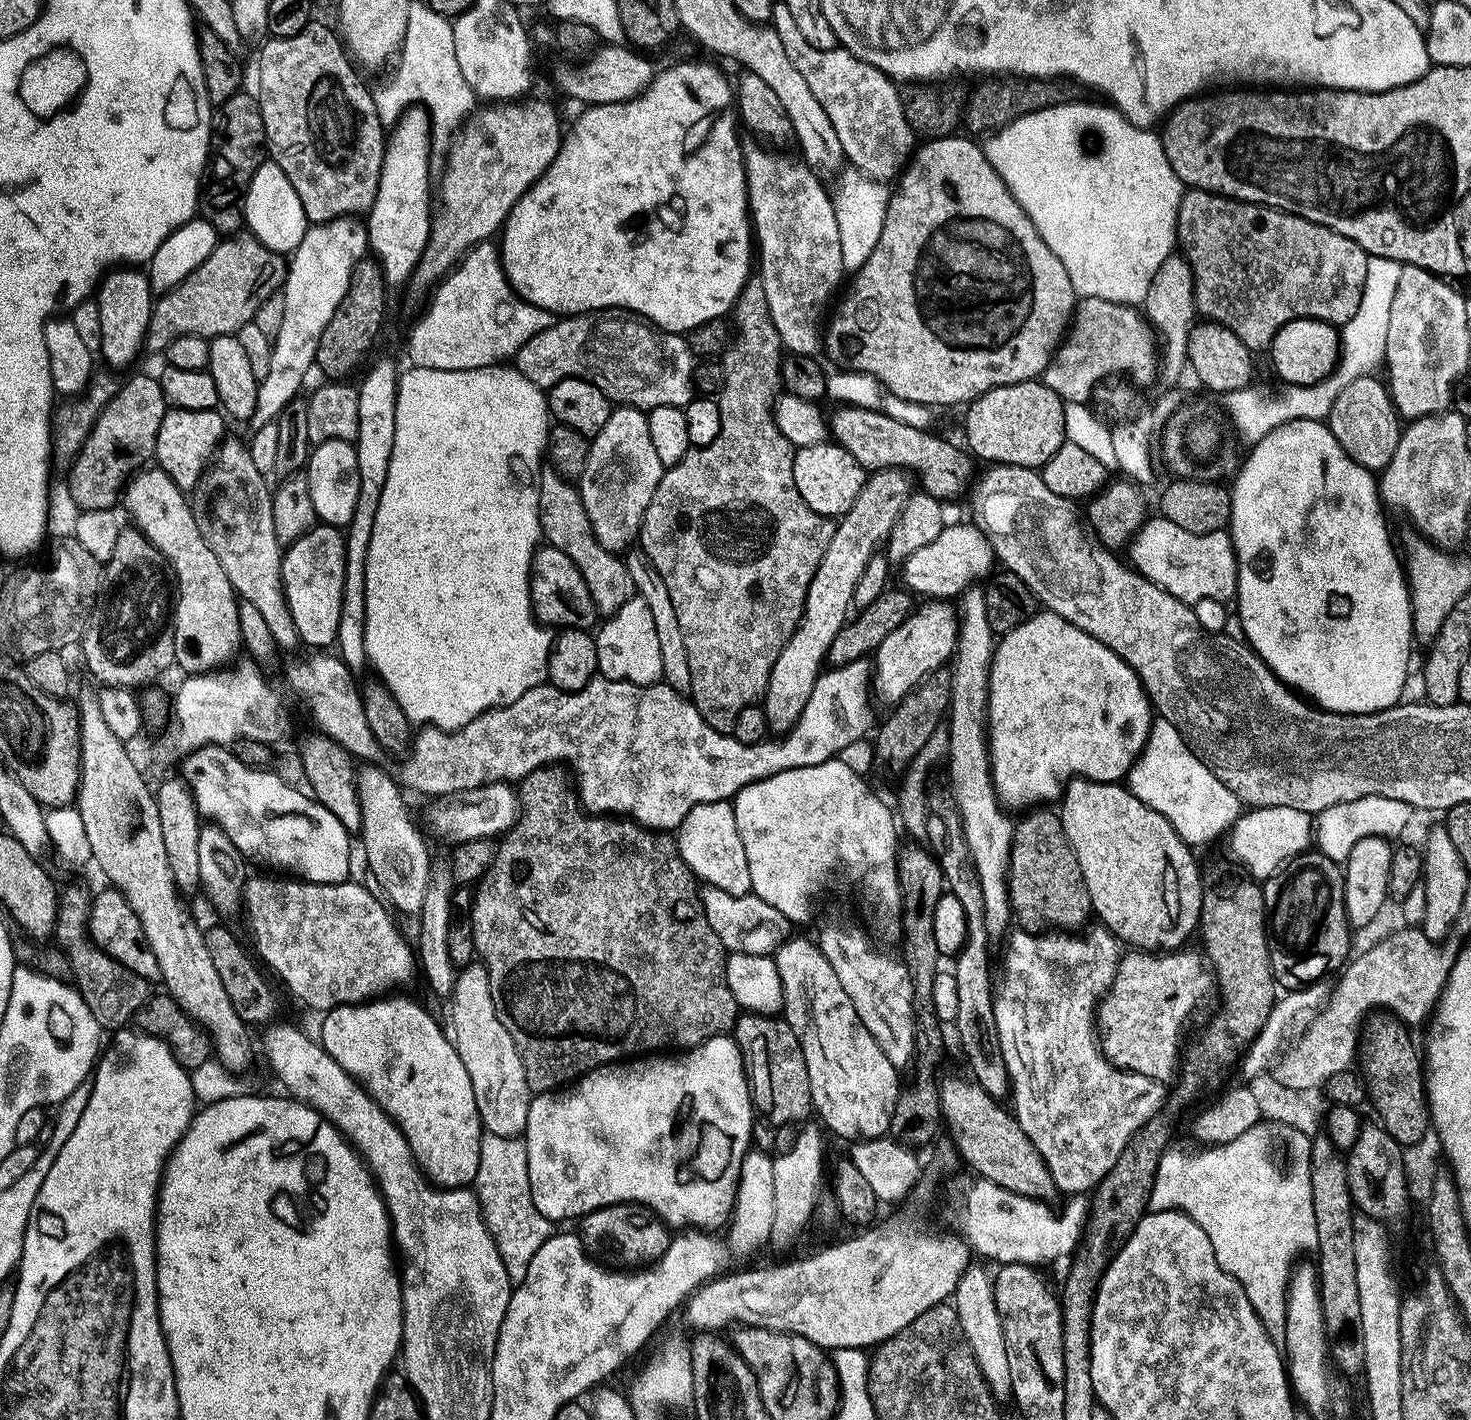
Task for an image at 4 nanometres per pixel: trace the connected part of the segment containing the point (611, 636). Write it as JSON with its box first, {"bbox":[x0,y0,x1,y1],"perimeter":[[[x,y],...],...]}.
{"bbox":[595,594,663,688],"perimeter":[[[637,594],[621,612],[607,619],[595,633],[598,646],[599,675],[605,680],[625,680],[643,688],[663,681],[662,646],[658,642],[658,629],[649,601]]]}

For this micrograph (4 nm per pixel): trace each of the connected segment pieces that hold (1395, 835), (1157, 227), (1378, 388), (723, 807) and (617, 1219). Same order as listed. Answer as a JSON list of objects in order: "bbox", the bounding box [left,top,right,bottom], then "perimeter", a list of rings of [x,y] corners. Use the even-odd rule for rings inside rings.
[{"bbox":[1316,797,1416,864],"perimeter":[[[1366,797],[1350,803],[1340,803],[1319,815],[1316,822],[1316,844],[1318,848],[1320,846],[1319,851],[1324,856],[1344,864],[1347,863],[1354,846],[1367,837],[1399,839],[1414,813],[1416,811],[1410,805],[1386,797]]]},{"bbox":[986,103,1186,306],"perimeter":[[[1076,103],[1057,104],[1055,108],[1031,112],[1029,116],[1024,116],[1021,120],[1016,120],[1005,128],[1001,128],[989,139],[992,141],[986,144],[988,162],[1002,178],[1002,182],[1006,182],[1006,186],[1012,191],[1014,198],[1022,206],[1022,210],[1026,210],[1026,214],[1032,219],[1038,230],[1038,234],[1046,242],[1046,246],[1050,246],[1050,250],[1054,250],[1054,254],[1058,254],[1058,258],[1062,258],[1062,266],[1066,266],[1066,274],[1070,274],[1070,282],[1074,282],[1077,297],[1140,306],[1147,301],[1155,275],[1162,270],[1163,264],[1174,255],[1174,249],[1178,244],[1176,223],[1180,217],[1180,207],[1184,201],[1186,186],[1178,178],[1178,174],[1174,174],[1174,166],[1170,166],[1170,158],[1166,158],[1164,141],[1155,131],[1136,128],[1124,118],[1121,112],[1117,112],[1111,106],[1099,108],[1096,104]]]},{"bbox":[1326,374,1402,474],"perimeter":[[[1372,374],[1359,377],[1346,390],[1342,391],[1341,397],[1334,404],[1333,412],[1326,423],[1331,428],[1334,438],[1342,442],[1342,446],[1364,468],[1374,474],[1383,473],[1384,469],[1394,462],[1394,454],[1398,454],[1398,446],[1402,435],[1402,417],[1396,410],[1396,403],[1392,401],[1392,394],[1387,383],[1375,380]]]},{"bbox":[678,803,752,896],"perimeter":[[[731,803],[710,804],[706,810],[690,810],[686,822],[678,829],[680,857],[688,871],[701,885],[726,890],[726,894],[746,896],[752,892],[750,866],[744,863],[746,846],[738,836],[736,809]],[[740,868],[740,872],[738,869]]]},{"bbox":[579,1204,674,1265],"perimeter":[[[612,1204],[583,1217],[579,1224],[579,1239],[589,1253],[609,1252],[612,1256],[621,1256],[628,1264],[655,1265],[668,1253],[674,1239],[668,1225],[643,1204]]]}]

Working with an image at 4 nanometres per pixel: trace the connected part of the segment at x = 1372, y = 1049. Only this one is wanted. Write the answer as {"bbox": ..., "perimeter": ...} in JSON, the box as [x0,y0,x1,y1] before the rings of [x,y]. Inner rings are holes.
{"bbox":[1358,1014,1433,1148],"perimeter":[[[1380,1014],[1367,1021],[1362,1033],[1358,1064],[1364,1081],[1368,1083],[1368,1099],[1380,1115],[1384,1131],[1398,1142],[1401,1148],[1416,1148],[1428,1132],[1433,1131],[1432,1111],[1426,1099],[1426,1064],[1422,1052],[1412,1041],[1409,1025],[1388,1014]]]}

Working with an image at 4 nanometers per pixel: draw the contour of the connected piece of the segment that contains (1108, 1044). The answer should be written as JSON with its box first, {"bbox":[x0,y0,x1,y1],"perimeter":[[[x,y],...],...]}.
{"bbox":[1098,950,1210,1086],"perimeter":[[[1180,950],[1171,954],[1129,951],[1120,963],[1110,993],[1099,1004],[1098,1035],[1102,1051],[1112,1061],[1112,1065],[1121,1068],[1123,1072],[1142,1074],[1165,1086],[1171,1085],[1181,1071],[1182,1045],[1185,1043],[1184,1027],[1187,1026],[1188,1019],[1195,1014],[1196,1007],[1207,998],[1208,984],[1210,988],[1210,976],[1207,971],[1184,972],[1184,954]]]}

